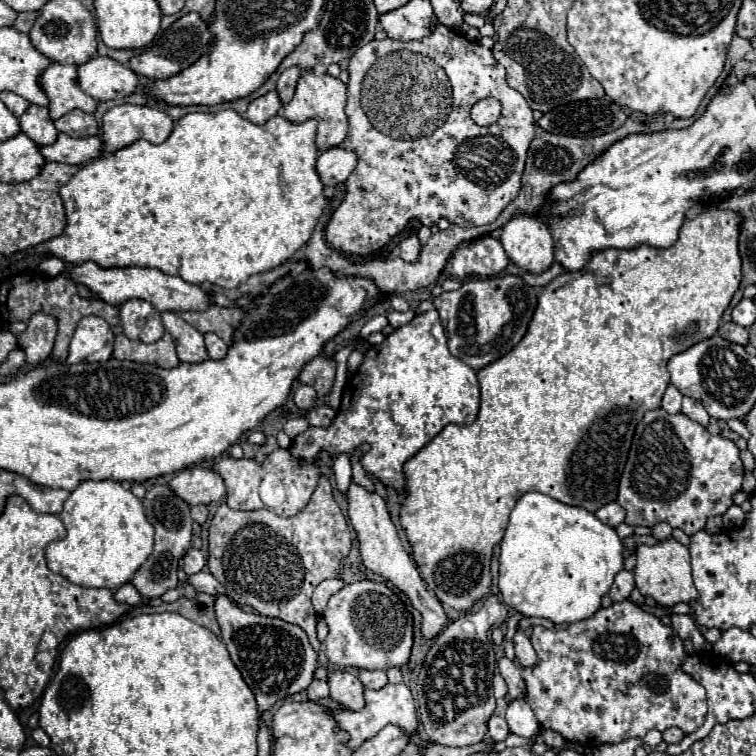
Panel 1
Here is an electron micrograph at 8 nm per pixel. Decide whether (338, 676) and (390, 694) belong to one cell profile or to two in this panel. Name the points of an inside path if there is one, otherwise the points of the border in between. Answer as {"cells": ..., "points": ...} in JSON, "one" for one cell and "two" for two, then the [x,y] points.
{"cells":"two","points":[[341,707],[347,708],[351,711],[362,711],[366,705],[364,698],[364,690],[366,688]]}

